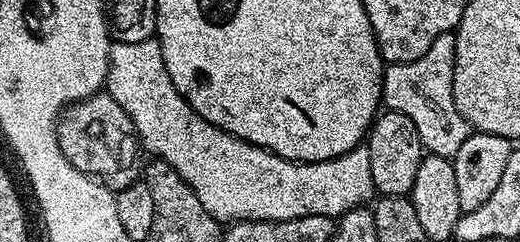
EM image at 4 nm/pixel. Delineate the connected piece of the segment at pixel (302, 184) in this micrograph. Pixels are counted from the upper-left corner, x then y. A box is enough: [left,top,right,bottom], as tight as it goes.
[104,38,372,222]

